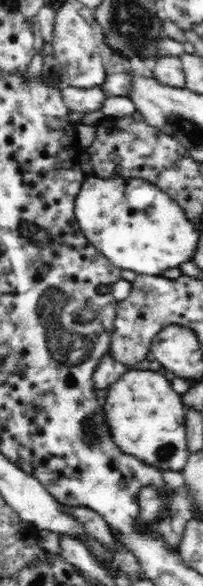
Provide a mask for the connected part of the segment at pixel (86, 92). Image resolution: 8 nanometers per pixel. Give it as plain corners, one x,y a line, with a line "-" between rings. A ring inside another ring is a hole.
102,82
98,86
86,89
70,85
61,91
71,112
85,114
94,112
94,110
101,110
103,102
108,98
107,92
103,89
104,85
105,82

